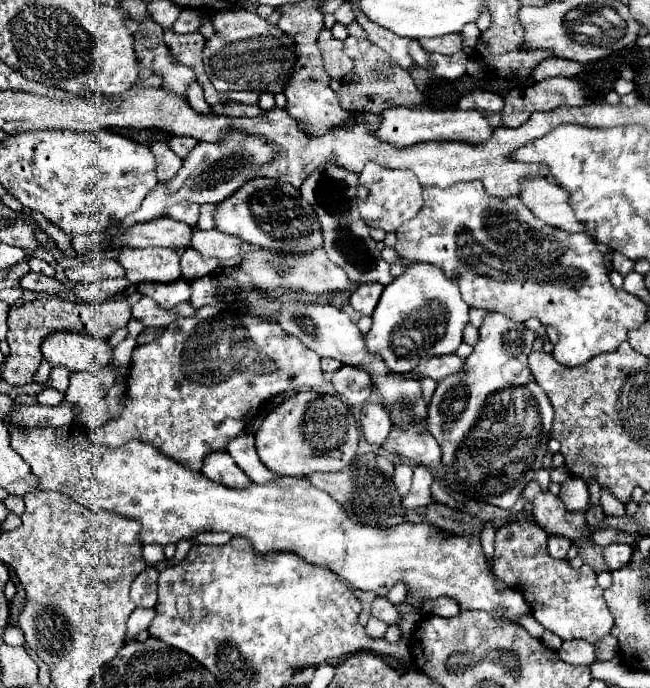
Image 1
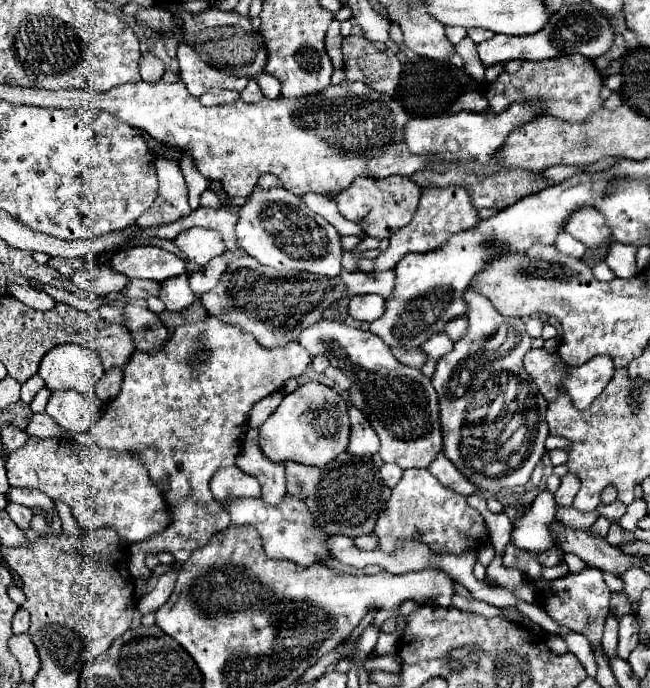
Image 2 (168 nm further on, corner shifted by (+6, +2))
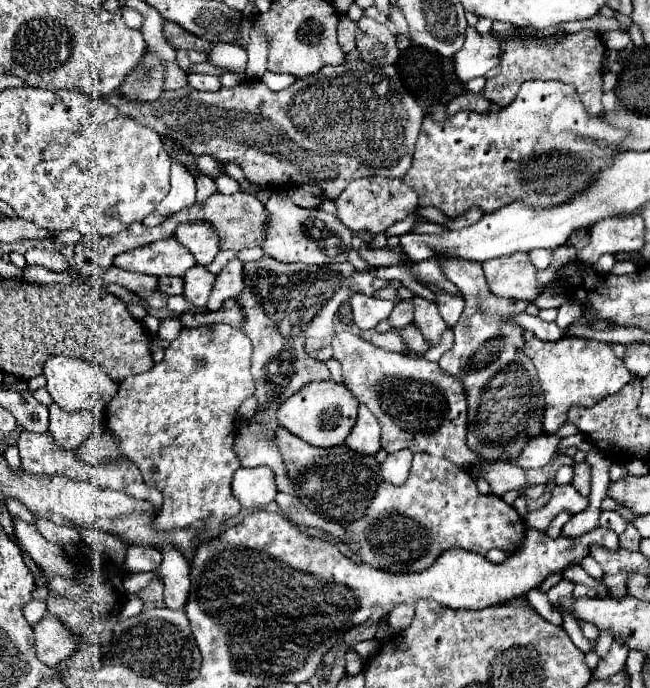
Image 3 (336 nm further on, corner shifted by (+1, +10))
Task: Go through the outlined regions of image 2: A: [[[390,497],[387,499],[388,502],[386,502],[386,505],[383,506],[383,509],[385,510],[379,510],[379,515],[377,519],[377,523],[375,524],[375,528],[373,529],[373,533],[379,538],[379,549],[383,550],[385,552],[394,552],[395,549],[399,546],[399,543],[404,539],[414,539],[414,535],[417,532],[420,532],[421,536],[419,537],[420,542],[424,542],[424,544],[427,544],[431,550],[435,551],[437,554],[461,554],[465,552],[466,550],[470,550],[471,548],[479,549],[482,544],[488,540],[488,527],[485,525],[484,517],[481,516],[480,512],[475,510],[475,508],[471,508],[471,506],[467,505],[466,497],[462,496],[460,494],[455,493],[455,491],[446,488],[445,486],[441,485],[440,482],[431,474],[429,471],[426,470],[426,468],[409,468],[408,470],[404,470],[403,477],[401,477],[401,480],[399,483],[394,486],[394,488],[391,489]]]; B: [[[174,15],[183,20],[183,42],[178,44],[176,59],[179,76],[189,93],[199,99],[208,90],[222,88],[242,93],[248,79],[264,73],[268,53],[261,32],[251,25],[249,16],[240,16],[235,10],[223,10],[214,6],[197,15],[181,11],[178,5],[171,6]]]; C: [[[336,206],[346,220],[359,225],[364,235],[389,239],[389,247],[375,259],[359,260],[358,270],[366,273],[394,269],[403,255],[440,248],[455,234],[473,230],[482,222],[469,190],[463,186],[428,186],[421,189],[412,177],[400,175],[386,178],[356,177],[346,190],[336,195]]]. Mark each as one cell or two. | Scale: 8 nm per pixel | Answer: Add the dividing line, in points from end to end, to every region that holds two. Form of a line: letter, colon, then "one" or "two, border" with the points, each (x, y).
A: one
B: two, border (183, 42), (189, 45), (202, 61), (211, 66), (237, 77), (248, 78)
C: two, border (422, 189), (417, 207), (410, 221), (397, 229), (389, 238)

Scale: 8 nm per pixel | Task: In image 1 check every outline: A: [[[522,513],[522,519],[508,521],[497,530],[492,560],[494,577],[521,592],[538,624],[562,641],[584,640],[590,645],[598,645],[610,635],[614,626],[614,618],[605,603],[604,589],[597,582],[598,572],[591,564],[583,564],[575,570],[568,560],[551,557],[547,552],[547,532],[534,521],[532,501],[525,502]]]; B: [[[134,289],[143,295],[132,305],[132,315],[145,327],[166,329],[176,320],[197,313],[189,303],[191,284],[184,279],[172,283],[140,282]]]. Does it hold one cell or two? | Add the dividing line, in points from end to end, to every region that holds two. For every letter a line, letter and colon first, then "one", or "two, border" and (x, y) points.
A: one
B: two, border (142, 296), (151, 297), (163, 308), (173, 307), (179, 302), (188, 302)

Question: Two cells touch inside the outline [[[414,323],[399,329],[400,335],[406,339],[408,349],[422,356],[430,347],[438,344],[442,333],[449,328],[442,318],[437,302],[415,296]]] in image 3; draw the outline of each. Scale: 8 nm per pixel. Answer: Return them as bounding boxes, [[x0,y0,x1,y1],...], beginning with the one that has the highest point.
[[411,296,449,347],[399,323,431,356]]

